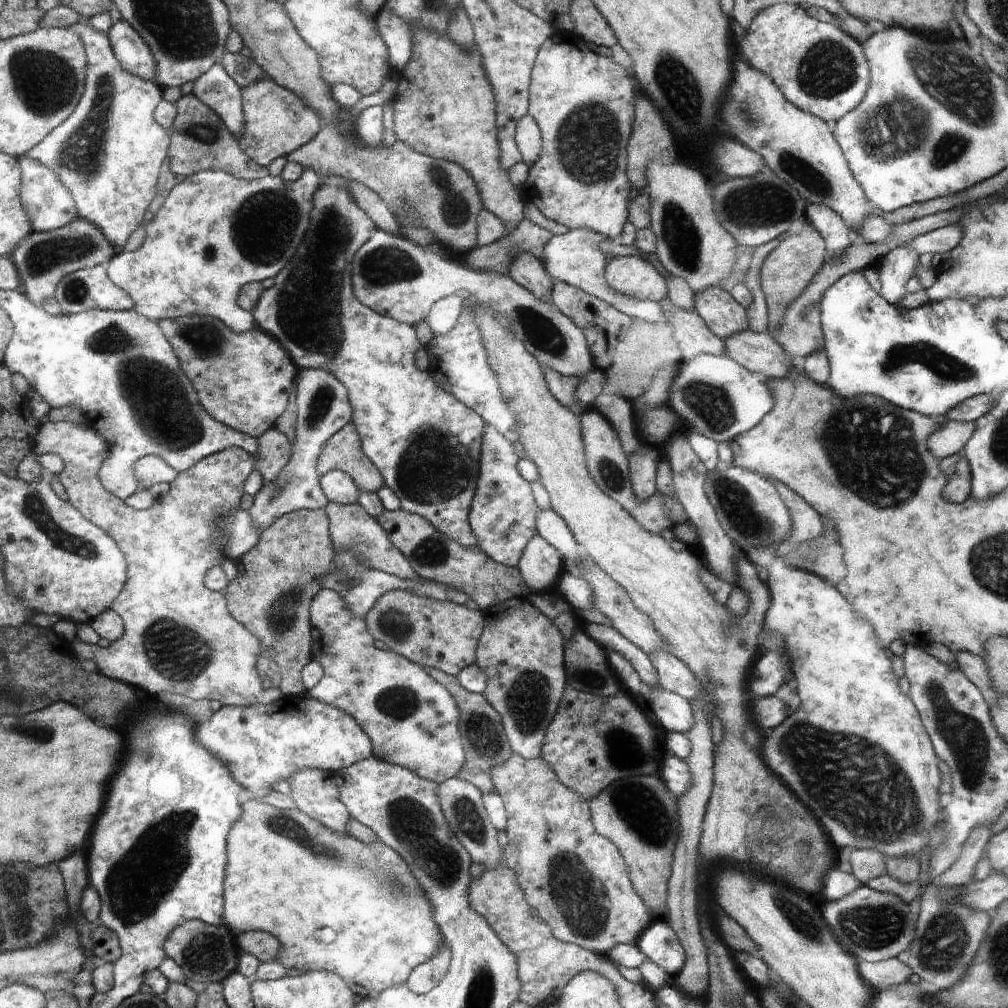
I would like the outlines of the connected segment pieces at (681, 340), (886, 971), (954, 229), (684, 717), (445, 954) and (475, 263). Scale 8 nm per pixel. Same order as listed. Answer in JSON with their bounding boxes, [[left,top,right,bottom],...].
[[657,296,725,361],[860,958,912,989],[903,224,963,255],[646,687,695,733],[407,941,451,995],[465,219,552,272]]

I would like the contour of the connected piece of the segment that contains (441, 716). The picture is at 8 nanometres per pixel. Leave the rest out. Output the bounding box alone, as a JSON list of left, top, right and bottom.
[308,588,465,785]

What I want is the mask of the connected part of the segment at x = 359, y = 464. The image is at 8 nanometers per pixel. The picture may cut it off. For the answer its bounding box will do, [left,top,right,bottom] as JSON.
[317,420,385,492]

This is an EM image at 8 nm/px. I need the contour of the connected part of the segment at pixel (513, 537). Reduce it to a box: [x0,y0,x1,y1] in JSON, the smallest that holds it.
[469,424,539,567]

